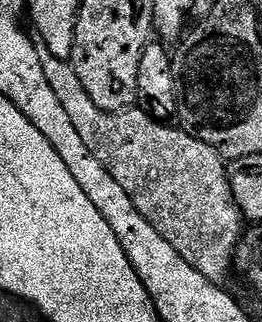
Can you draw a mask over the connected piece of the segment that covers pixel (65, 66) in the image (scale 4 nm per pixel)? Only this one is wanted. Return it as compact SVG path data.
M37 42L39 52L39 64L43 64L43 76L47 76L47 84L51 84L51 92L59 99L59 104L63 104L63 112L67 112L67 117L71 119L71 124L75 124L75 132L83 136L83 144L91 148L91 152L119 180L119 185L127 196L131 196L131 204L139 208L139 212L207 280L218 284L224 283L224 278L228 276L229 270L234 269L233 254L237 251L237 246L241 242L243 233L243 215L237 207L237 201L233 195L233 185L229 182L230 171L227 169L226 159L221 157L221 153L191 136L186 130L182 130L173 124L158 122L151 117L147 111L140 108L130 108L118 110L112 114L95 104L91 96L79 84L79 76L75 76L75 68L72 61L51 56L47 44Z

